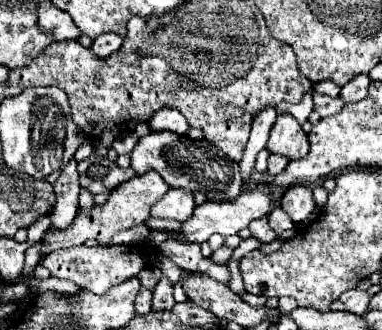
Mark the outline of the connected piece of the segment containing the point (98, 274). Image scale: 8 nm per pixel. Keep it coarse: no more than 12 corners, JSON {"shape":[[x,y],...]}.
{"shape":[[72,246],[42,262],[56,278],[104,294],[146,268],[140,248]]}

